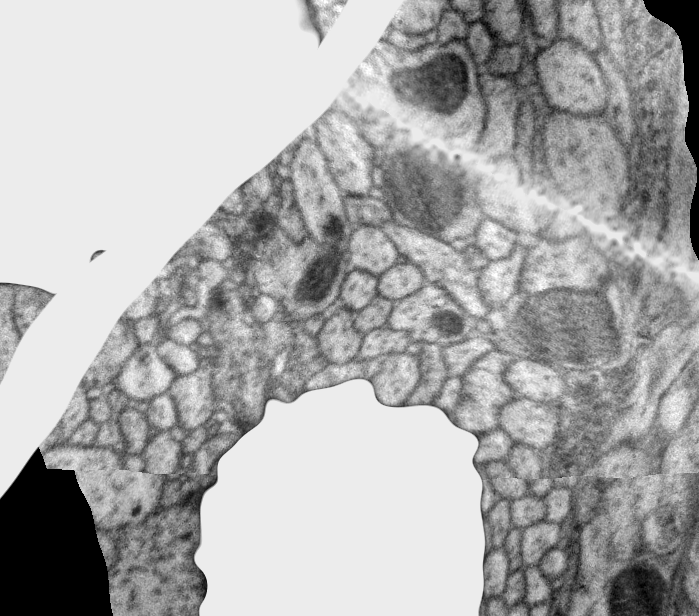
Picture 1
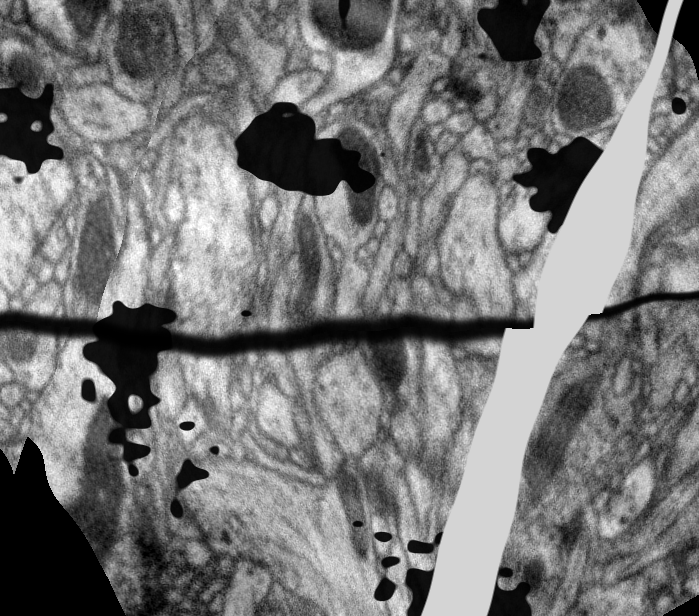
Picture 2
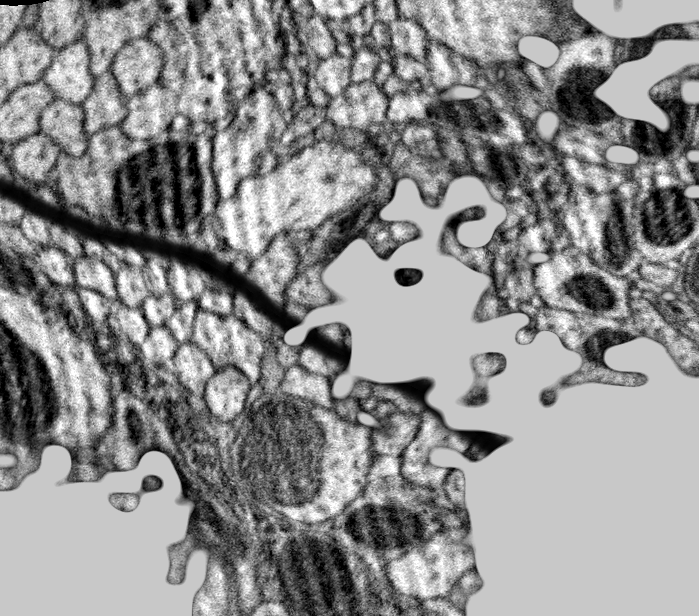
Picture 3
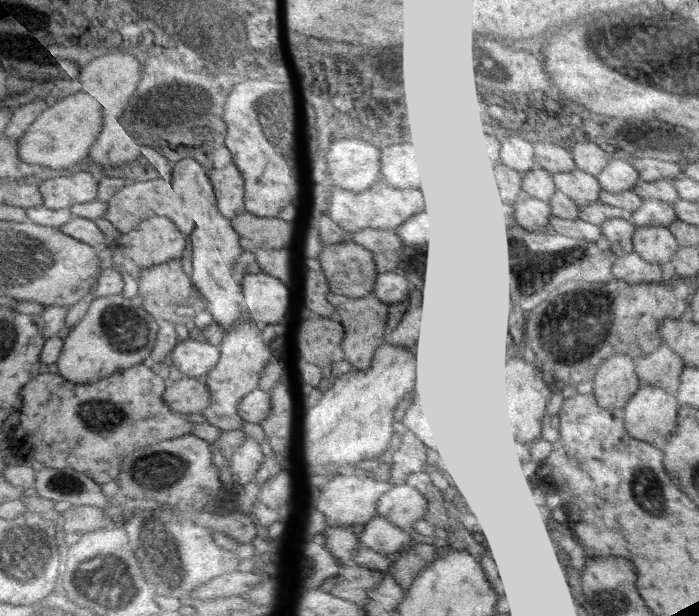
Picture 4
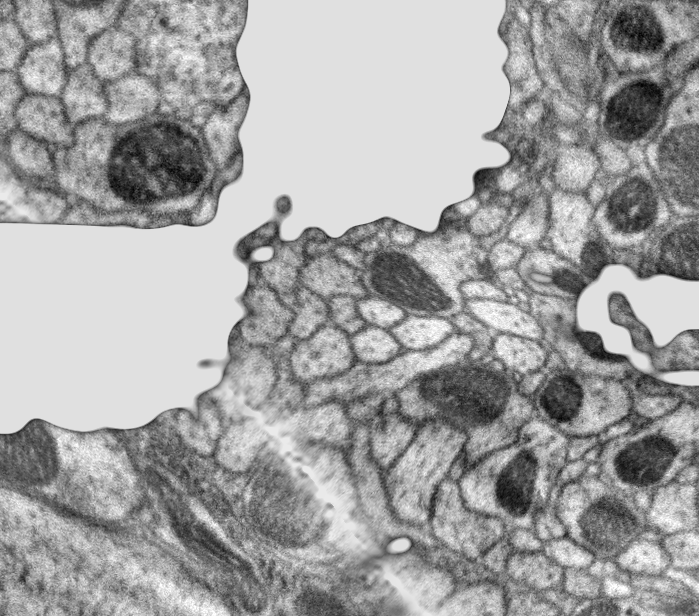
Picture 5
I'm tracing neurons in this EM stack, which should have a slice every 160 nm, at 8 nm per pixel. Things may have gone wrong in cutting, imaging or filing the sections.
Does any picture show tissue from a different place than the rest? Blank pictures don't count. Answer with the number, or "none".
2

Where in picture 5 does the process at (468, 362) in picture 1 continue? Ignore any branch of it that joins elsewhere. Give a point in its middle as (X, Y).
(255, 367)

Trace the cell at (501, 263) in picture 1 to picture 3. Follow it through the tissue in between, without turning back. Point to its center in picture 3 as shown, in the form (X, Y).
(298, 383)

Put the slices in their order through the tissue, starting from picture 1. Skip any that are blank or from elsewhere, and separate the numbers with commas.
1, 5, 3, 4

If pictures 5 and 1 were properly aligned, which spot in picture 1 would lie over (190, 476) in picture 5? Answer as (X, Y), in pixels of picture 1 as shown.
(572, 432)

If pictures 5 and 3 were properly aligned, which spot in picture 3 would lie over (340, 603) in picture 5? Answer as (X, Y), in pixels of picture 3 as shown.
(334, 562)

